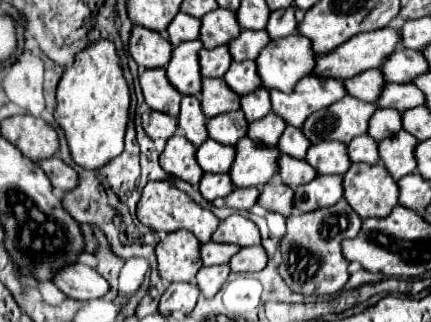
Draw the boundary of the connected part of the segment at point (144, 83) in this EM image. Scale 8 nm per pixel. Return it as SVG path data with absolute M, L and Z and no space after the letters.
M146 69L140 75L140 87L150 109L178 117L182 95L168 81L166 69Z

